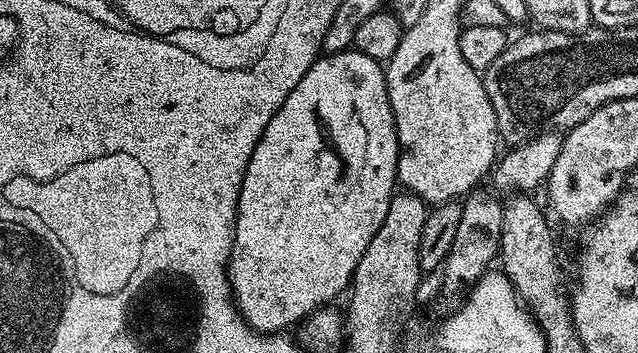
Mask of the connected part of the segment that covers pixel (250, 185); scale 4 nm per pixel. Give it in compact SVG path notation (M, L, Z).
M360 50L330 52L318 56L311 70L307 70L307 74L299 78L299 86L295 86L295 90L291 90L291 94L287 94L287 98L281 101L275 118L267 122L267 130L263 130L263 138L259 138L255 146L255 154L251 154L251 162L247 162L247 170L243 174L243 186L239 190L235 242L229 259L229 285L233 287L233 300L241 312L241 317L255 331L284 333L289 330L285 328L291 327L292 324L300 325L318 308L332 305L333 299L352 285L353 275L359 266L359 258L363 258L367 246L371 246L371 238L379 234L379 226L383 226L383 218L387 218L387 206L391 206L395 189L398 187L398 154L399 142L391 102L387 98L384 67Z

